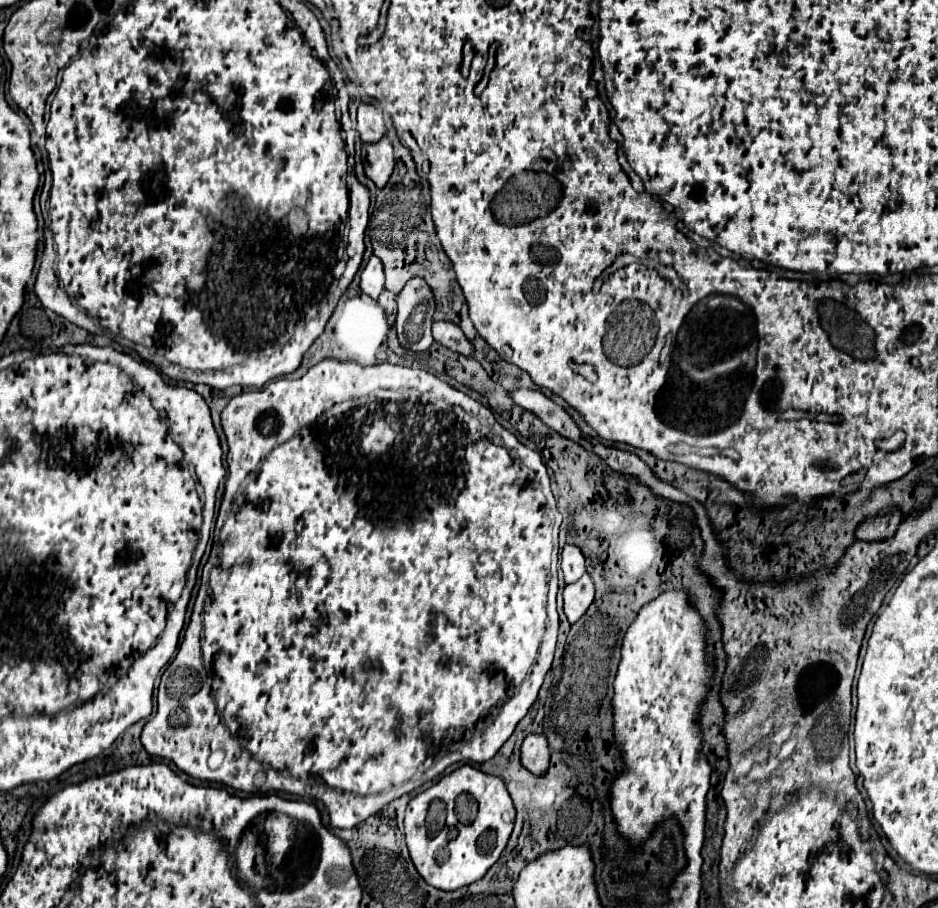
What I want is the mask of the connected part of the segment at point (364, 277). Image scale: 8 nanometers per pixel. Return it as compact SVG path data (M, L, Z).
M371 256L371 260L367 262L367 266L361 272L361 290L377 300L379 294L383 292L383 284L385 284L383 262L377 256Z

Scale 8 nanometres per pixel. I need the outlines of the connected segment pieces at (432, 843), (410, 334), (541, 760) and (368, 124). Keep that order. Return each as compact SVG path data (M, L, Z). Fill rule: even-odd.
M461 764L451 774L445 774L437 784L433 784L425 792L411 798L411 802L407 804L407 812L405 812L405 838L407 838L411 860L417 868L417 872L423 876L423 880L439 890L457 890L457 888L463 888L463 886L469 886L469 884L481 880L487 874L487 870L499 860L499 856L511 836L513 822L515 822L515 806L513 806L513 800L505 788L505 782L499 776L491 776L491 774L485 774L477 768L473 768L471 764ZM461 794L475 798L477 806L459 808L457 800ZM435 798L439 798L447 804L447 824L437 836L431 838L425 830L425 814L427 814L429 802Z
M413 276L399 292L397 312L397 336L401 346L413 352L427 350L435 340L431 336L431 322L435 312L435 298L431 286L421 278Z
M527 734L521 746L521 764L533 774L543 774L549 766L549 750L543 734Z
M361 102L357 112L357 132L361 134L363 142L377 142L385 134L381 108Z

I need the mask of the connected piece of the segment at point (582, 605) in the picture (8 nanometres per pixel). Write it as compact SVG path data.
M585 572L577 582L565 586L563 608L565 608L565 614L567 614L571 624L575 624L585 614L585 610L593 602L593 596L595 596L595 586L593 586L589 572Z

